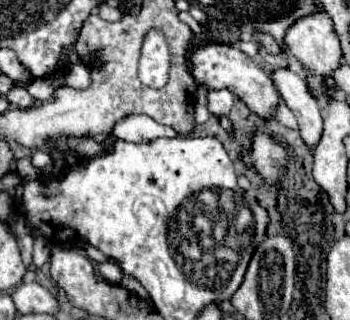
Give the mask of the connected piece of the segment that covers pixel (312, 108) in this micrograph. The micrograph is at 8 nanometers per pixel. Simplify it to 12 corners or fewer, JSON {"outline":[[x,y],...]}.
{"outline":[[288,68],[274,70],[278,92],[298,120],[310,150],[324,128],[308,80]]}

